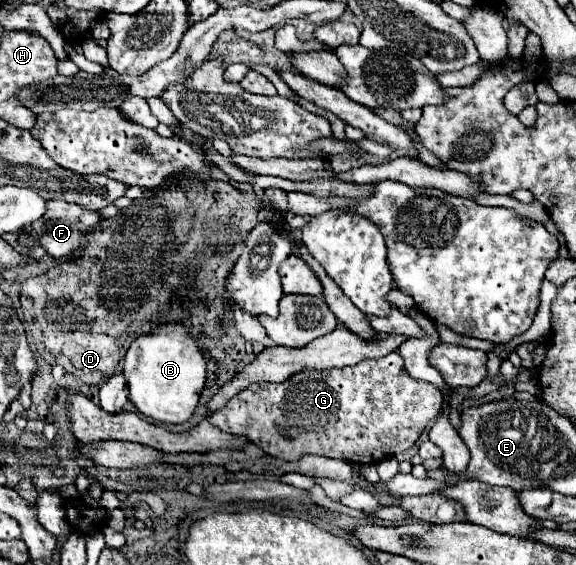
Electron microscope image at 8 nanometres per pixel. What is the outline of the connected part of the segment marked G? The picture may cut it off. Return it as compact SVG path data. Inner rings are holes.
M392 351L382 359L364 359L358 365L344 369L300 371L284 383L254 383L232 397L220 411L212 413L208 421L224 433L246 437L268 455L284 461L298 461L302 455L322 455L364 465L380 463L386 457L410 449L428 423L440 415L442 403L442 391L432 383L412 379L404 371L404 359L400 353ZM280 429L286 431L286 437L280 433Z

